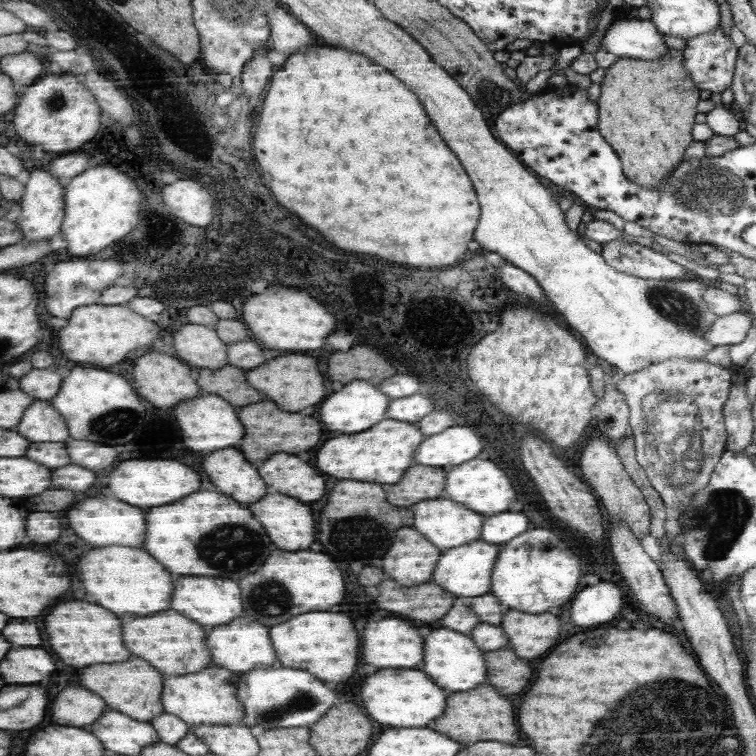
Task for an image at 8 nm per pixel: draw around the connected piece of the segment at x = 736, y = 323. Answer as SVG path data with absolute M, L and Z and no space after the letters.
M746 312L720 316L703 337L714 346L740 344L752 326L752 317Z

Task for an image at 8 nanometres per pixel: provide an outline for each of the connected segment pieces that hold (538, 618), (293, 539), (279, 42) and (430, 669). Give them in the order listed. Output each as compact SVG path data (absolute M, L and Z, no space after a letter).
M514 609L504 613L501 628L508 634L508 646L526 660L548 654L560 642L562 634L562 622L558 616L548 613L528 614Z
M268 494L262 502L250 506L252 514L264 522L272 542L280 550L308 550L316 540L316 524L312 508L286 494Z
M284 7L272 9L268 19L271 36L267 44L270 48L288 56L312 46L311 30Z
M438 628L428 636L426 646L428 646L428 658L424 658L422 670L426 674L432 674L432 680L440 682L440 686L444 686L444 690L468 692L486 682L486 672L490 672L486 666L486 653L471 636L466 636L460 631L454 632L449 628Z

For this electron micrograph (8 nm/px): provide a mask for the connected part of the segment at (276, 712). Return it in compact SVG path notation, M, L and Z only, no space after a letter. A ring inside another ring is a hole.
M266 668L252 670L240 676L239 701L244 707L243 724L264 726L268 730L295 729L296 726L310 726L318 722L338 700L336 692L324 682L304 670L292 668Z

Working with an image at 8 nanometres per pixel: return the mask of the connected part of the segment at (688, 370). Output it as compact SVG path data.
M673 358L651 364L638 373L625 374L622 381L616 384L620 392L632 401L632 434L638 464L653 488L659 492L664 504L672 510L687 512L685 506L693 501L697 490L708 486L715 466L722 460L722 454L726 450L726 436L730 436L724 430L722 408L726 408L734 385L732 375L730 368L711 364L706 359Z

